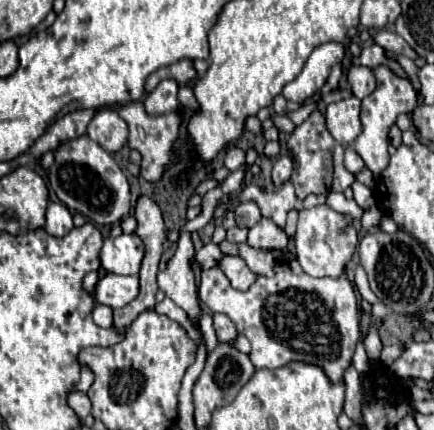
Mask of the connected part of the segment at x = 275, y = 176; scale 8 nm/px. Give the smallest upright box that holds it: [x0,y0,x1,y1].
[271,154,293,188]

